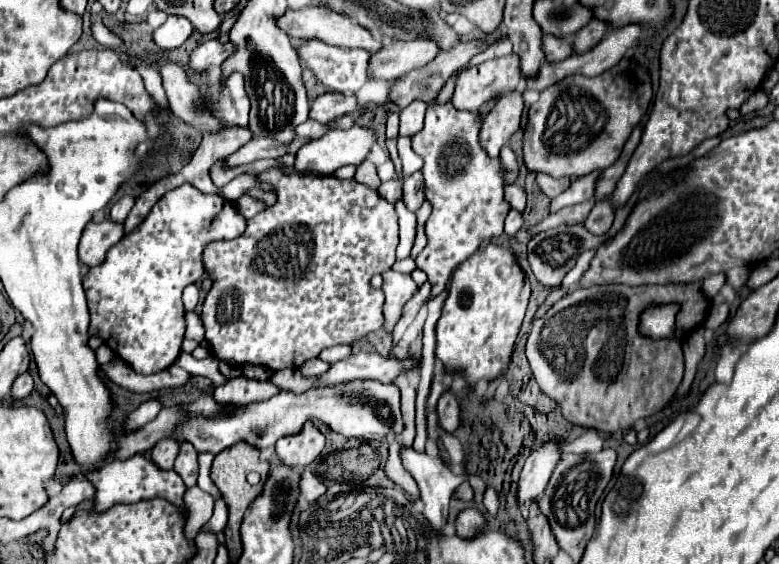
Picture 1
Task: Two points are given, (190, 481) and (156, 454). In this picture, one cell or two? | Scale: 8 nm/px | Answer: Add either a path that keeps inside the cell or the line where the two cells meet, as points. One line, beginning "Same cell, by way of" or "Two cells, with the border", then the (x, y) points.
Two cells, with the border (174, 470), (174, 464), (176, 463), (176, 458), (178, 457), (180, 451), (180, 441)

